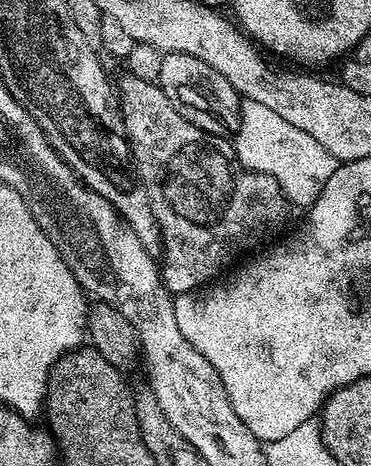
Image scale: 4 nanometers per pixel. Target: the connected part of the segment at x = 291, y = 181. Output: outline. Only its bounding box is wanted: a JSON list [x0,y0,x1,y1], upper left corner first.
[233,99,340,208]

